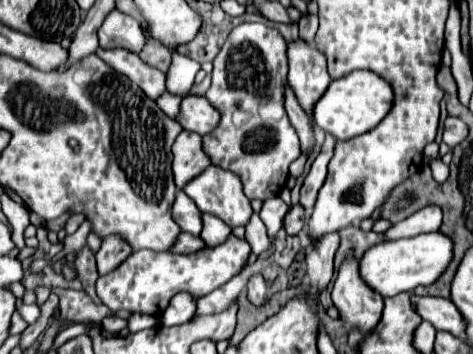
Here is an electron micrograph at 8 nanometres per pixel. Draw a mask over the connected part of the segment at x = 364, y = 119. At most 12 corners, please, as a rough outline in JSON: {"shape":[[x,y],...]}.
{"shape":[[373,71],[335,79],[315,125],[345,141],[375,129],[393,87]]}

